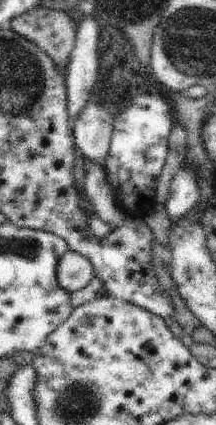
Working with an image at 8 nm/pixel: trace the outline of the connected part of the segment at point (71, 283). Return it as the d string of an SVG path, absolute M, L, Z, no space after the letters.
M70 250L59 259L56 273L59 287L69 294L87 287L95 275L91 261Z

